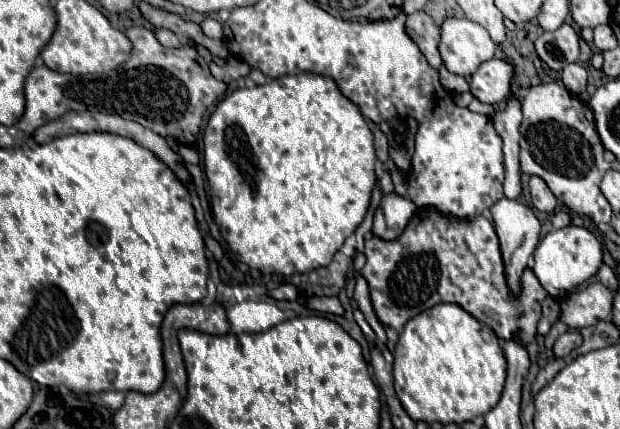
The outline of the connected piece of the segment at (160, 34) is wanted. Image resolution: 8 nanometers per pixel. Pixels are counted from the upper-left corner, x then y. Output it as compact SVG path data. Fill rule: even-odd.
M157 28L157 30L155 30L155 36L157 36L157 40L159 40L163 46L169 46L169 48L175 48L175 46L181 44L181 38L175 36L175 34L173 34L171 30L167 30L167 28Z

